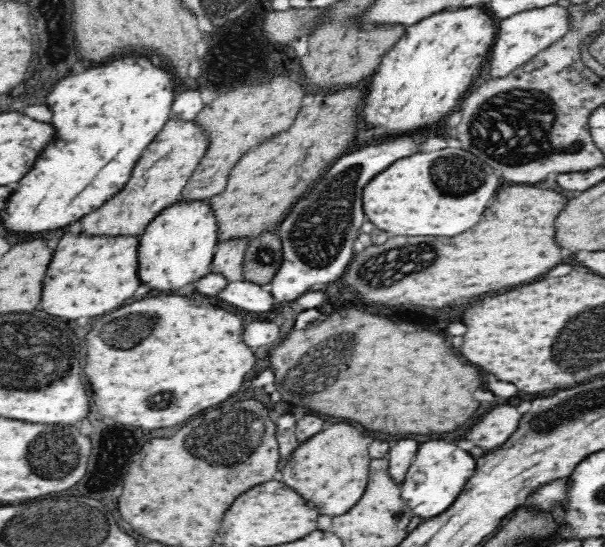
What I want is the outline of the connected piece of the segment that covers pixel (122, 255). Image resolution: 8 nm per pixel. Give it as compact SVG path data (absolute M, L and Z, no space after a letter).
M65 233L55 249L53 261L47 269L41 307L59 319L79 319L79 317L97 317L119 309L125 299L133 297L141 285L137 277L137 247L135 237L119 239L93 239L91 235L73 235Z

